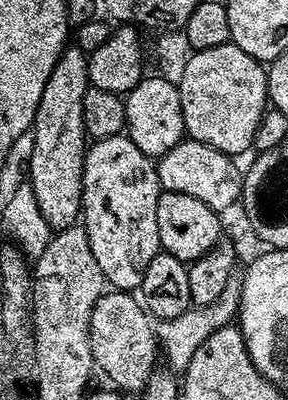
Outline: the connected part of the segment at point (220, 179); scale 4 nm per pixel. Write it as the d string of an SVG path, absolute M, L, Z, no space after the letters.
M192 137L176 144L168 153L157 159L158 183L163 190L172 192L184 192L184 196L196 196L203 204L208 204L208 208L225 212L230 205L237 203L242 197L243 171L238 170L238 166L233 157L208 144L198 142Z

